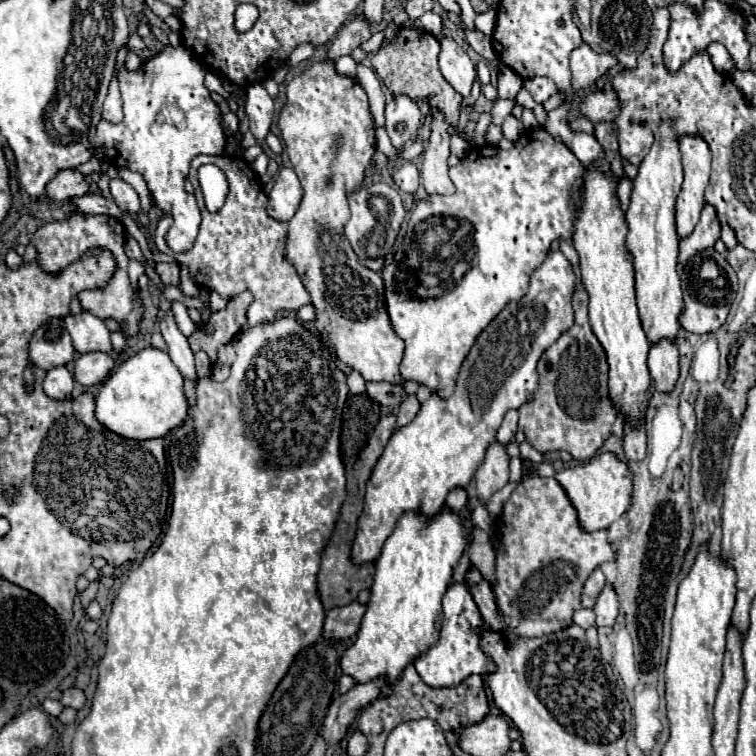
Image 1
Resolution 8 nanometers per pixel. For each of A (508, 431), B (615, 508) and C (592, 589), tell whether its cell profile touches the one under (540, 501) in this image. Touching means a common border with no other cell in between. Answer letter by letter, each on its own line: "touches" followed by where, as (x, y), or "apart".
A: apart
B: touches (575, 508)
C: touches (584, 583)

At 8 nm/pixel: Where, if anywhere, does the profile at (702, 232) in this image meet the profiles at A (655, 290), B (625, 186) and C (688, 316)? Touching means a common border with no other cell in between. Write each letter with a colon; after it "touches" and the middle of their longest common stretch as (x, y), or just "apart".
A: touches (678, 253)
B: apart
C: touches (694, 253)

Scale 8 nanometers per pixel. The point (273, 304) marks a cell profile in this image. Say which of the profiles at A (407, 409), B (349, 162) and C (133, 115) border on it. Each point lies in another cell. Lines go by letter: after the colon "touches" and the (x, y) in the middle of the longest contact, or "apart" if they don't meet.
A: apart
B: touches (294, 267)
C: touches (199, 224)

